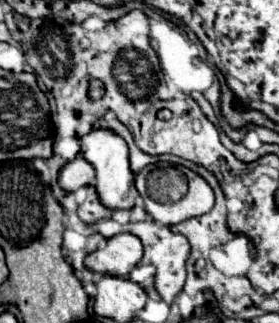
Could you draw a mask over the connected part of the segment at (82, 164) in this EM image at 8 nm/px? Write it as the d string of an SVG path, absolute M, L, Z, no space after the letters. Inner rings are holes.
M78 155L76 159L68 161L58 177L58 183L62 189L66 191L76 191L84 185L90 185L96 177L96 171L92 169L92 165L88 165L88 161L84 161L82 155Z

